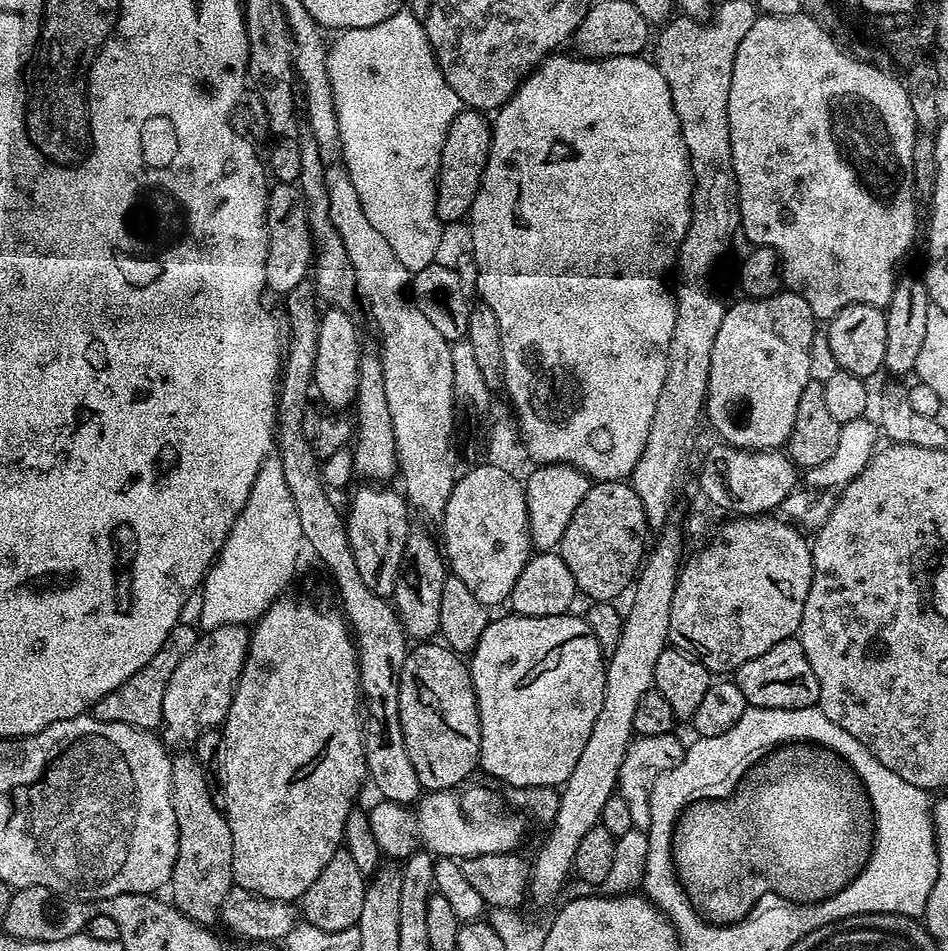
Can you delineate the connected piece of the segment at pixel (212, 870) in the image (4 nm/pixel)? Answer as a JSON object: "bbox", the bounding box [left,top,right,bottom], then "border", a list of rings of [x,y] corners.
{"bbox":[170,750,234,926],"border":[[[188,750],[177,751],[172,756],[170,766],[170,782],[172,791],[170,799],[174,810],[174,818],[178,826],[178,850],[176,851],[176,861],[172,867],[172,888],[171,903],[179,908],[185,916],[189,916],[195,924],[205,926],[215,925],[215,920],[219,921],[222,916],[221,909],[224,906],[224,899],[234,886],[232,875],[232,835],[228,825],[228,817],[224,815],[221,805],[212,797],[212,788],[208,785],[208,776],[205,765],[196,759],[195,755]]]}

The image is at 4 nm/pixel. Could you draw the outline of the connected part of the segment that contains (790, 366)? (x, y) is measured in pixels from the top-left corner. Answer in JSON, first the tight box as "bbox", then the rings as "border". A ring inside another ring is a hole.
{"bbox":[706,290,818,452],"border":[[[781,290],[775,296],[767,296],[761,300],[740,298],[736,305],[729,307],[722,318],[722,326],[718,326],[718,338],[714,338],[714,350],[710,354],[710,374],[708,375],[708,394],[706,397],[706,420],[712,423],[723,443],[734,448],[747,448],[749,452],[767,452],[785,447],[794,430],[794,418],[798,414],[798,402],[802,402],[802,394],[810,380],[810,342],[814,342],[818,331],[818,321],[813,316],[810,306],[798,294]]]}

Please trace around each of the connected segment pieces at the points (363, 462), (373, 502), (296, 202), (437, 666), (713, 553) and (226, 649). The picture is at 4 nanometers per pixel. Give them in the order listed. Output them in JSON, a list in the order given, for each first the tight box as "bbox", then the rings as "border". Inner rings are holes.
[{"bbox":[352,347,398,482],"border":[[[365,347],[360,354],[358,366],[358,390],[354,401],[358,427],[354,432],[354,451],[352,457],[359,475],[369,476],[376,482],[388,482],[398,472],[394,426],[390,422],[390,406],[386,402],[386,382],[382,374],[382,362],[379,351],[374,347]],[[360,422],[360,424],[359,424]]]},{"bbox":[346,486,410,598],"border":[[[380,486],[377,492],[360,492],[352,500],[352,517],[346,520],[348,538],[352,545],[354,562],[362,582],[374,594],[388,598],[395,593],[396,579],[400,576],[400,566],[404,562],[404,547],[410,531],[408,512],[410,508],[401,493],[392,486]]]},{"bbox":[266,183,314,294],"border":[[[273,183],[268,189],[268,257],[266,258],[266,288],[270,293],[287,294],[307,281],[314,264],[312,231],[308,225],[308,204],[296,184]]]},{"bbox":[400,642,480,790],"border":[[[420,642],[409,651],[404,659],[404,665],[400,671],[400,725],[404,731],[404,741],[406,750],[410,754],[410,762],[420,779],[420,787],[424,790],[452,790],[460,784],[472,772],[472,767],[477,767],[480,758],[480,711],[476,708],[476,692],[472,689],[472,674],[467,663],[464,664],[459,655],[452,648],[443,643],[432,644],[436,642]]]},{"bbox":[668,514,812,673],"border":[[[772,514],[763,516],[753,516],[751,518],[732,518],[728,525],[709,542],[708,548],[704,548],[696,556],[696,561],[692,565],[685,567],[681,571],[676,582],[676,593],[672,599],[672,609],[670,610],[670,626],[668,627],[668,639],[671,647],[678,648],[682,652],[687,652],[690,656],[695,656],[700,663],[705,664],[713,673],[720,672],[723,668],[735,670],[748,660],[758,658],[766,650],[770,650],[778,642],[787,640],[797,635],[802,618],[804,603],[808,597],[808,591],[812,585],[812,549],[809,541],[804,541],[805,533],[797,528],[795,524],[777,518]]]},{"bbox":[162,624,250,746],"border":[[[239,624],[211,629],[199,637],[195,649],[178,662],[178,670],[170,674],[166,694],[162,698],[162,739],[165,745],[192,746],[200,735],[223,725],[232,704],[232,693],[244,659],[248,656],[250,632]]]}]

